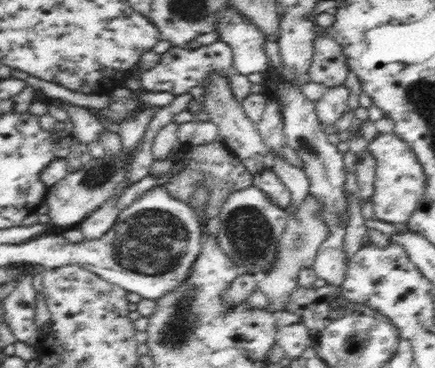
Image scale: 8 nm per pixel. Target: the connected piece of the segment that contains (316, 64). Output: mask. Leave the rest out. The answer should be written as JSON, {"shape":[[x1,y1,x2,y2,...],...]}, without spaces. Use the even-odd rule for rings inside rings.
{"shape":[[326,33,316,35,314,39,314,55,308,69,311,81,321,83,327,88,344,85,347,77,348,65,342,55,341,46,337,39]]}

